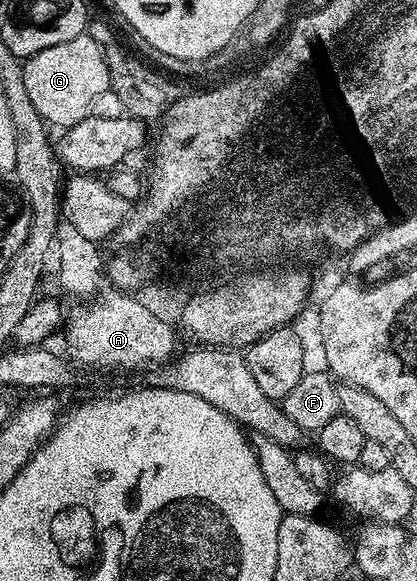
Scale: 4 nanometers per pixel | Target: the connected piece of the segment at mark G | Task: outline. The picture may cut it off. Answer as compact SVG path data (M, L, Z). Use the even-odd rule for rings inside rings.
M84 34L69 42L61 42L61 46L49 46L49 50L41 50L35 56L26 57L23 64L25 86L29 90L29 98L33 98L33 106L42 114L48 125L60 124L66 130L92 115L93 109L107 92L112 91L111 68L107 65L105 48L98 44L92 36Z

